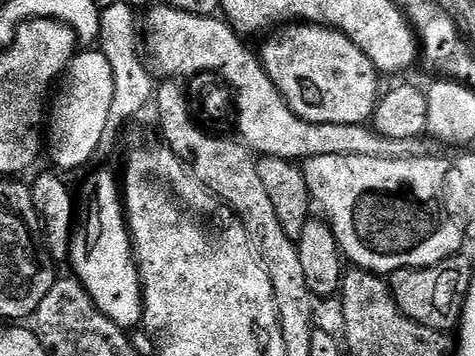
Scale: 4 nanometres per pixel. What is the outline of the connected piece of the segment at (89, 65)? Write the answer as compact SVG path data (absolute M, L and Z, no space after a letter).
M95 47L76 52L54 90L49 105L49 124L45 129L45 153L46 156L47 153L51 156L51 161L57 165L55 167L58 170L77 169L90 163L91 156L108 136L106 123L113 95L113 70L106 56Z

